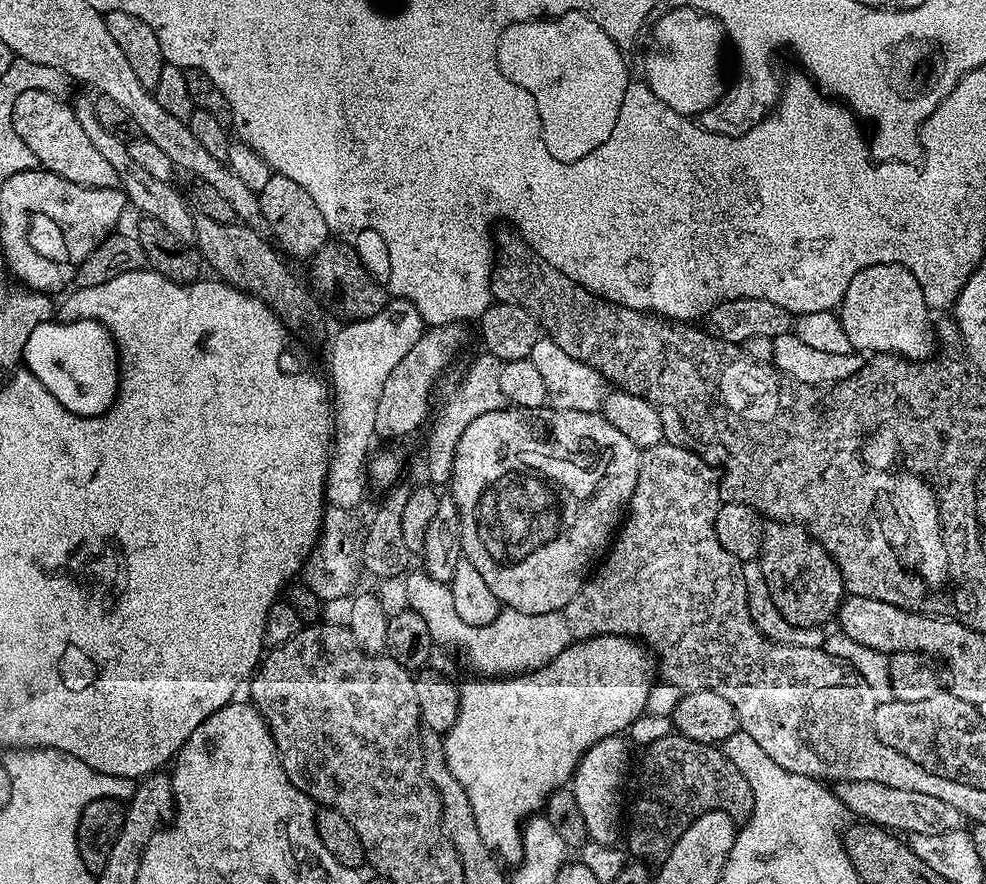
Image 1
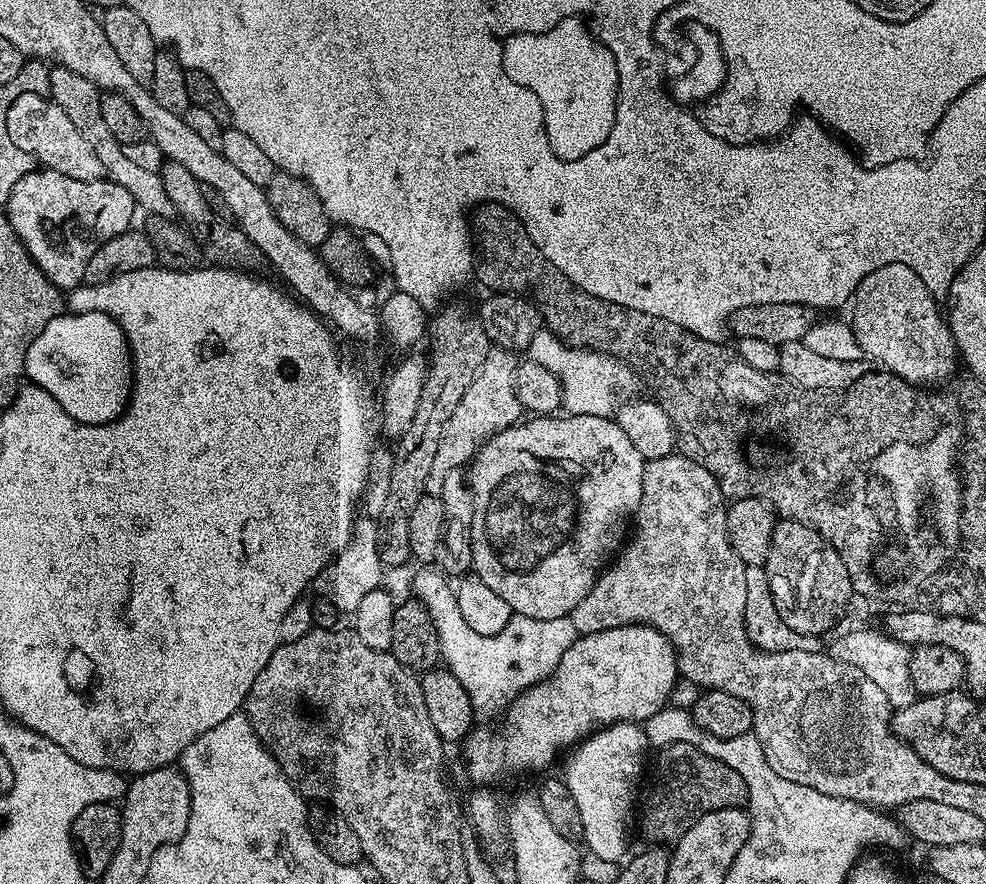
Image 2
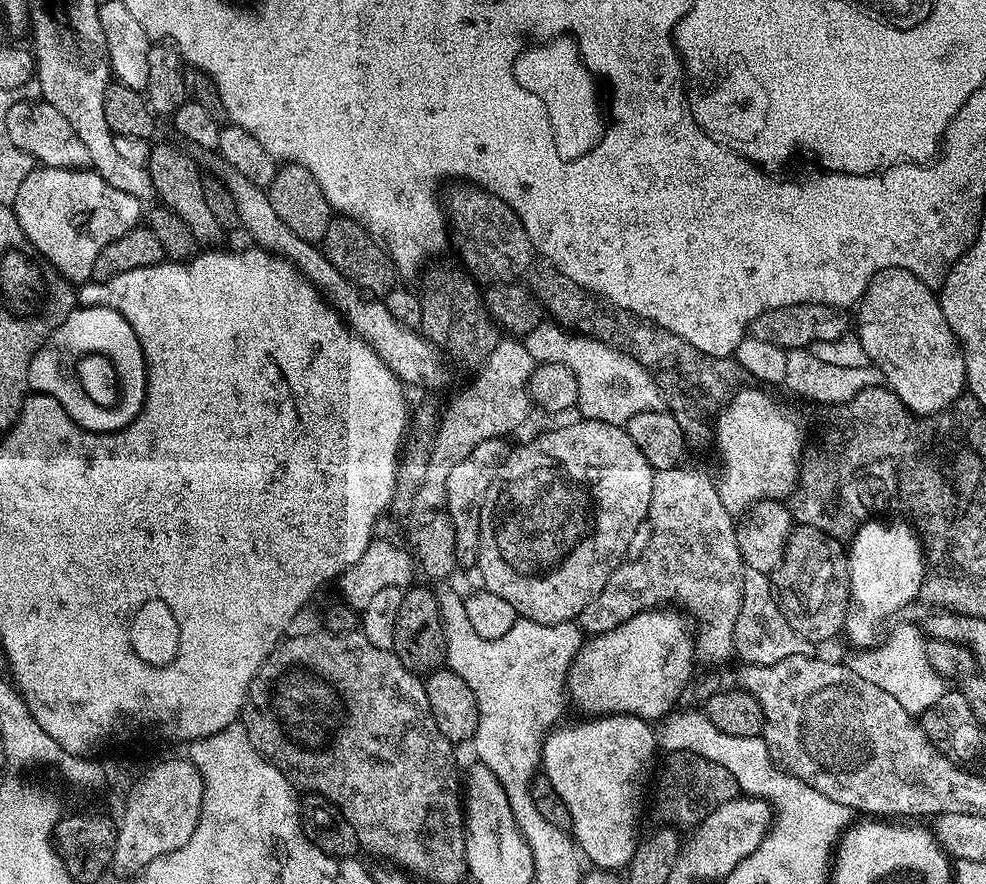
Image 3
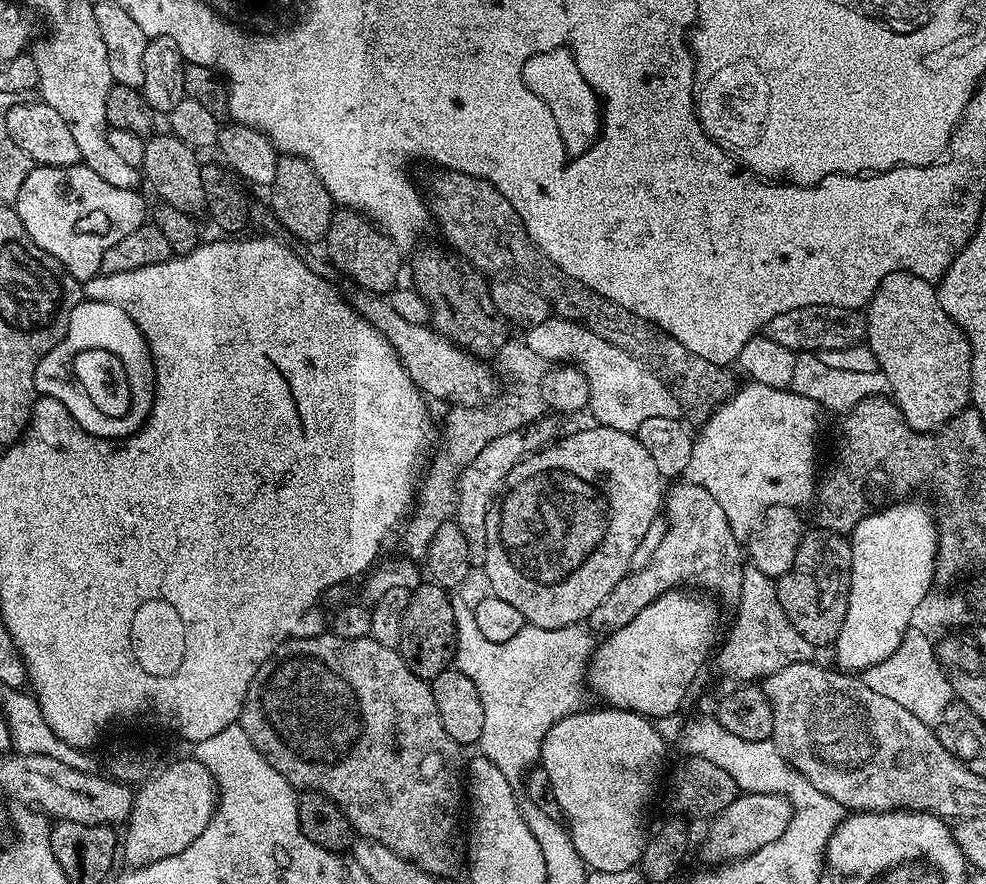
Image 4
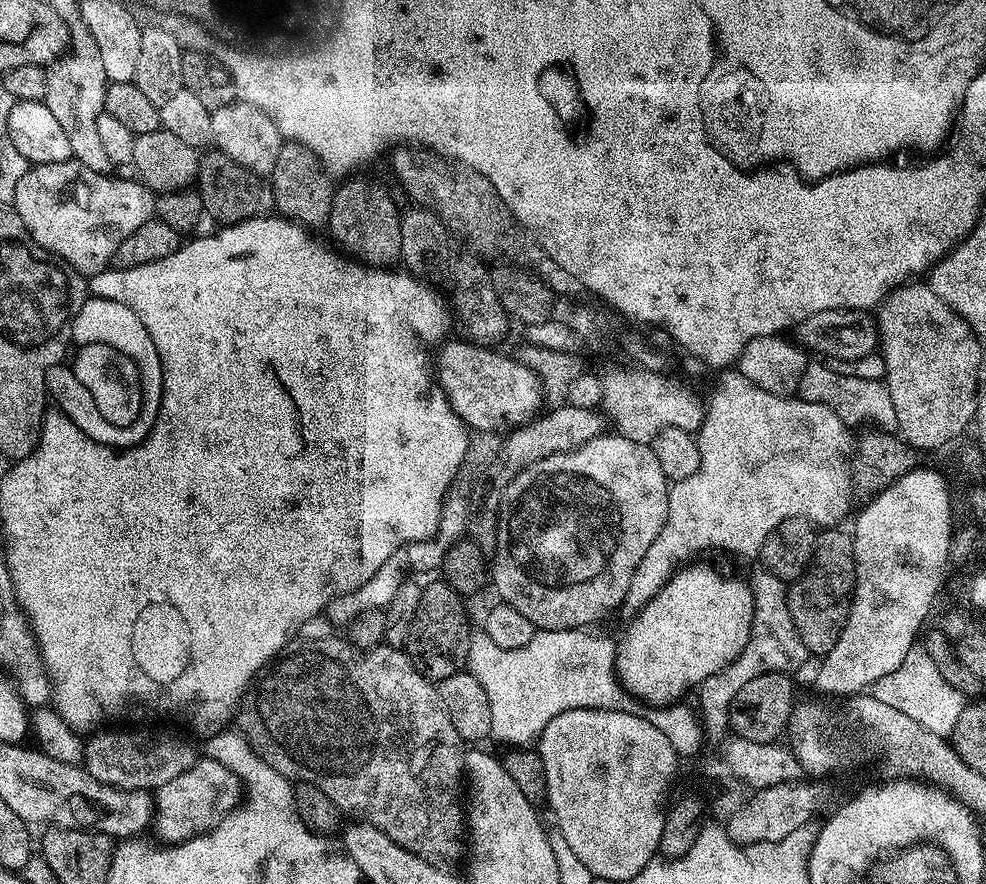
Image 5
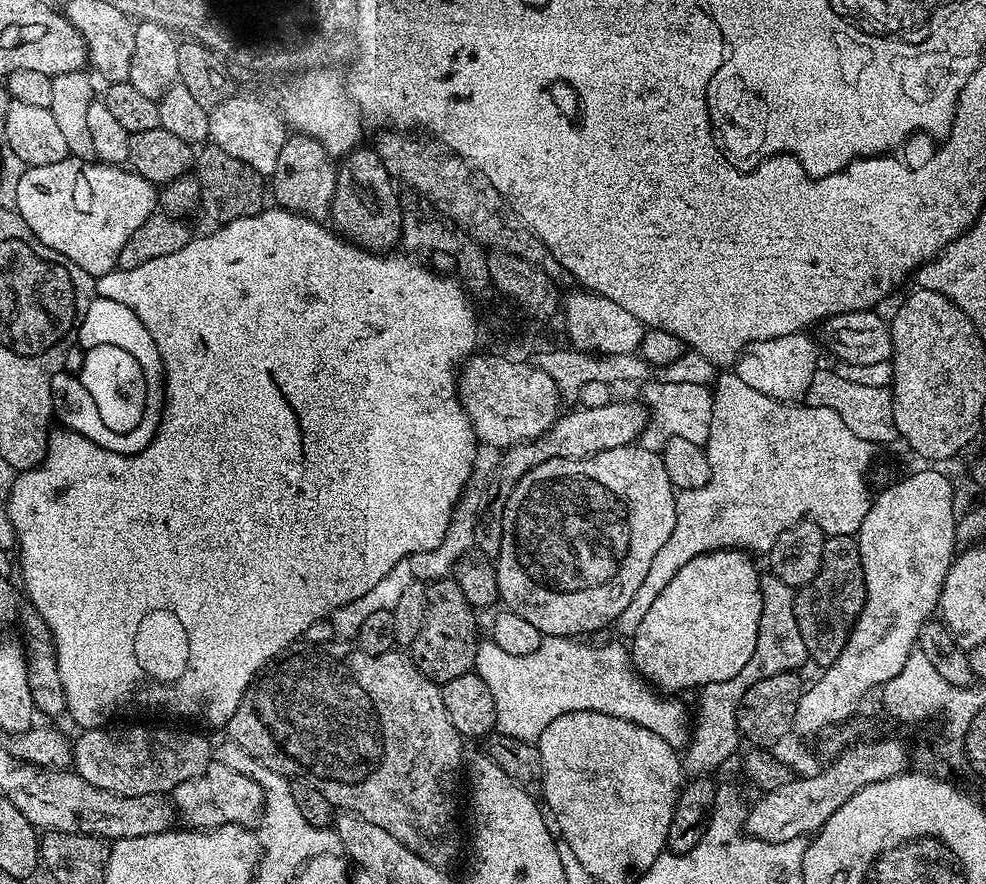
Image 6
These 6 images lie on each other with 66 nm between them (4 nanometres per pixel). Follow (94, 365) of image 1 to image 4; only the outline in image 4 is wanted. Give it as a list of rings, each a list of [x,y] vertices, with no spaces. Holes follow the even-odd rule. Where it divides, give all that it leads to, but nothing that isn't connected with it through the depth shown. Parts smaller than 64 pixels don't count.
[[[83,299],[78,306],[74,306],[74,314],[70,314],[68,326],[57,339],[56,345],[38,362],[38,370],[34,370],[34,386],[40,396],[49,396],[62,402],[62,406],[66,406],[90,434],[120,442],[133,436],[150,414],[152,403],[156,401],[156,365],[152,363],[152,352],[148,349],[146,338],[138,330],[134,318],[126,314],[126,310],[110,302]],[[84,352],[93,352],[96,356],[112,356],[112,377],[108,384],[92,384],[84,388],[83,382],[76,380],[76,371],[88,360]]]

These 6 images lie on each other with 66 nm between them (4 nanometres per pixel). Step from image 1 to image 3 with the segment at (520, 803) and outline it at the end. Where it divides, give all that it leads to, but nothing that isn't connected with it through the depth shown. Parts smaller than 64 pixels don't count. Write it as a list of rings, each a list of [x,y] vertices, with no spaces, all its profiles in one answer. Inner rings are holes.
[[[653,610],[634,614],[624,624],[614,626],[614,630],[597,632],[583,641],[578,654],[568,668],[567,695],[589,717],[597,716],[637,716],[649,722],[655,722],[667,716],[681,703],[680,695],[688,688],[692,680],[694,665],[694,636],[689,625],[679,620],[670,610]]]

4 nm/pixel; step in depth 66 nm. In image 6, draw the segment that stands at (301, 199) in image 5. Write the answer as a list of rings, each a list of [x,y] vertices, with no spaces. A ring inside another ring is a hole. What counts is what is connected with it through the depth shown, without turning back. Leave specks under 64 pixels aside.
[[[289,135],[278,153],[278,166],[274,166],[270,177],[271,199],[273,196],[276,199],[273,201],[279,207],[308,220],[327,221],[332,210],[338,171],[333,160],[331,154],[322,146],[322,142],[313,136]]]

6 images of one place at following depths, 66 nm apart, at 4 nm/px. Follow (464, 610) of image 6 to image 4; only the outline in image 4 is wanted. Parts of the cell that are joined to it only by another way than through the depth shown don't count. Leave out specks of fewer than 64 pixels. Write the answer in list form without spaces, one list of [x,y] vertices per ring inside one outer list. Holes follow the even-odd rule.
[[[421,582],[417,588],[411,589],[411,593],[410,606],[406,606],[406,615],[402,618],[402,638],[398,651],[415,676],[430,682],[442,674],[442,670],[450,667],[456,655],[453,597],[449,589],[435,582]]]

